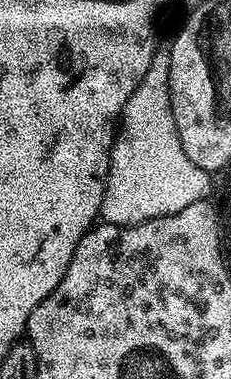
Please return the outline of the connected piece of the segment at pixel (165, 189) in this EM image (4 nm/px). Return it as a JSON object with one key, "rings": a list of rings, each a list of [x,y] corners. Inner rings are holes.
{"rings":[[[158,49],[151,69],[143,73],[143,81],[139,81],[135,93],[127,97],[113,145],[109,148],[109,172],[100,213],[106,223],[130,227],[155,217],[179,213],[179,209],[187,209],[187,205],[203,197],[203,185],[191,185],[187,165],[183,169],[183,181],[179,173],[175,175],[175,139],[179,139],[179,129],[171,109],[170,73],[169,52]]]}

